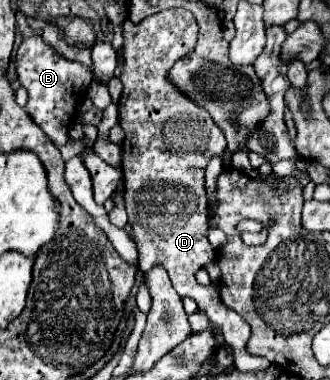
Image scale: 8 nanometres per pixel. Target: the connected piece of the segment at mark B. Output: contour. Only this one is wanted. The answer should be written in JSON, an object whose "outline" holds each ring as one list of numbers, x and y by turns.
{"outline":[[42,36,26,38,16,52,16,72,20,84,28,90,26,112,46,132,46,136,60,148,70,142,70,126,78,116,78,108,84,102,84,94,92,82,92,72,84,64,58,56,54,48,46,48]]}

